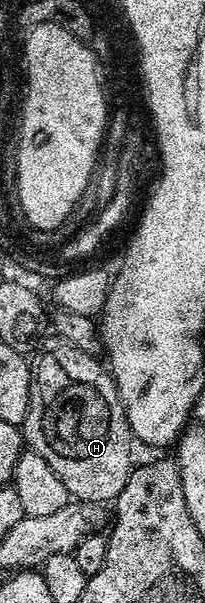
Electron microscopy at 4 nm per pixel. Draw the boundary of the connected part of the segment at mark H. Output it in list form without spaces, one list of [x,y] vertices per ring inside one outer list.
[[[62,342],[59,348],[50,348],[38,361],[33,361],[30,374],[30,401],[28,402],[28,414],[26,420],[20,426],[25,443],[29,451],[40,454],[48,466],[64,482],[64,486],[69,490],[71,497],[75,501],[93,500],[95,502],[113,502],[117,500],[120,490],[124,490],[124,482],[128,482],[132,461],[130,461],[130,444],[132,445],[132,433],[130,424],[126,421],[126,407],[122,405],[122,399],[118,396],[118,385],[114,382],[114,377],[110,375],[107,367],[98,356],[90,356],[84,350],[73,348],[69,342]]]

